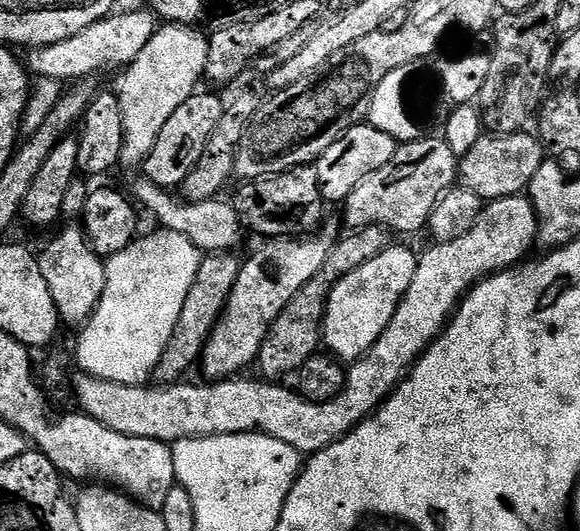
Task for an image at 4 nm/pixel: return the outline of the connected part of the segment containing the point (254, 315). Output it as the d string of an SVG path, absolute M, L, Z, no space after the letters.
M325 223L319 230L299 238L272 238L264 244L249 260L240 265L238 282L230 290L228 304L220 315L208 341L204 346L202 369L209 381L226 380L235 377L243 368L257 363L260 347L270 330L270 326L286 310L290 298L322 270L326 254L335 246L338 231L332 224Z

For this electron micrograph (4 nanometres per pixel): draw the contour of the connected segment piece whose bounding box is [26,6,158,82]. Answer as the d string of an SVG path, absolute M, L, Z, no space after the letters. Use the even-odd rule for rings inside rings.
M141 6L137 12L124 12L121 16L109 14L103 20L86 26L78 34L66 38L57 44L46 44L43 48L32 48L26 64L37 77L58 79L63 82L80 82L92 78L95 72L104 72L107 68L123 70L142 54L146 42L155 34L158 17L155 12Z

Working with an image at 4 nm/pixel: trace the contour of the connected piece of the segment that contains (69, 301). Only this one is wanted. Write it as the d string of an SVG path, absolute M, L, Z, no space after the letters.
M83 227L62 229L45 246L44 253L42 251L39 253L38 259L42 278L46 278L46 286L50 286L50 298L54 298L54 306L58 310L61 321L65 325L83 325L98 306L106 286L105 261L92 251Z

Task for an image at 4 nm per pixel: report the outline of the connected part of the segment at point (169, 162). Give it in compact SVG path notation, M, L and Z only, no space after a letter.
M202 92L186 98L186 102L182 102L182 106L178 106L178 110L170 114L166 126L162 126L162 134L158 134L154 150L150 150L142 165L143 175L150 182L176 190L183 185L186 174L190 174L190 170L198 166L198 158L202 158L202 150L206 150L206 142L210 142L210 134L214 134L214 126L218 126L218 118L222 118L226 107L225 101Z

